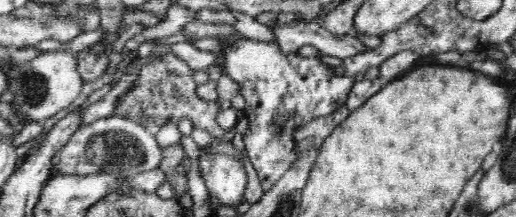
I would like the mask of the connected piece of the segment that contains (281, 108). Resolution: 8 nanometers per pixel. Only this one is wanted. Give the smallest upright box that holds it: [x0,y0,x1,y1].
[222,37,355,191]

